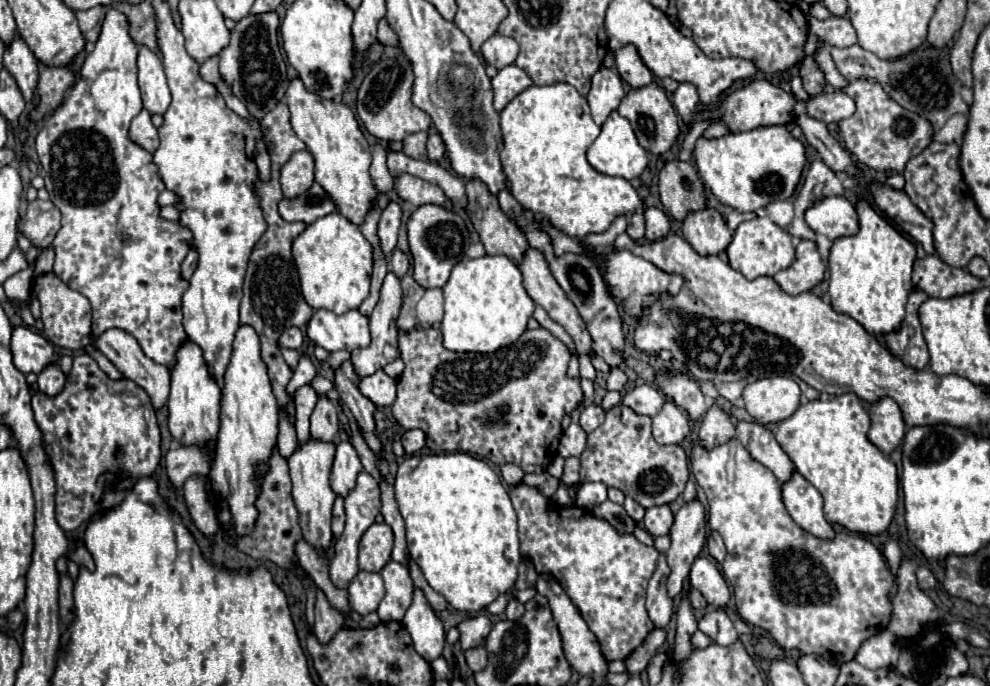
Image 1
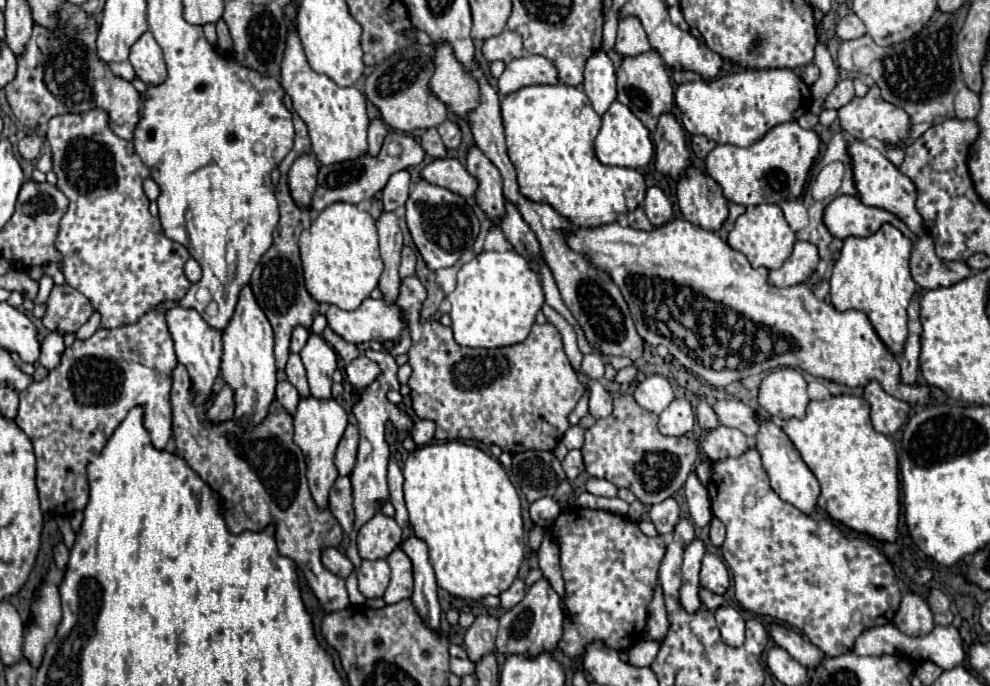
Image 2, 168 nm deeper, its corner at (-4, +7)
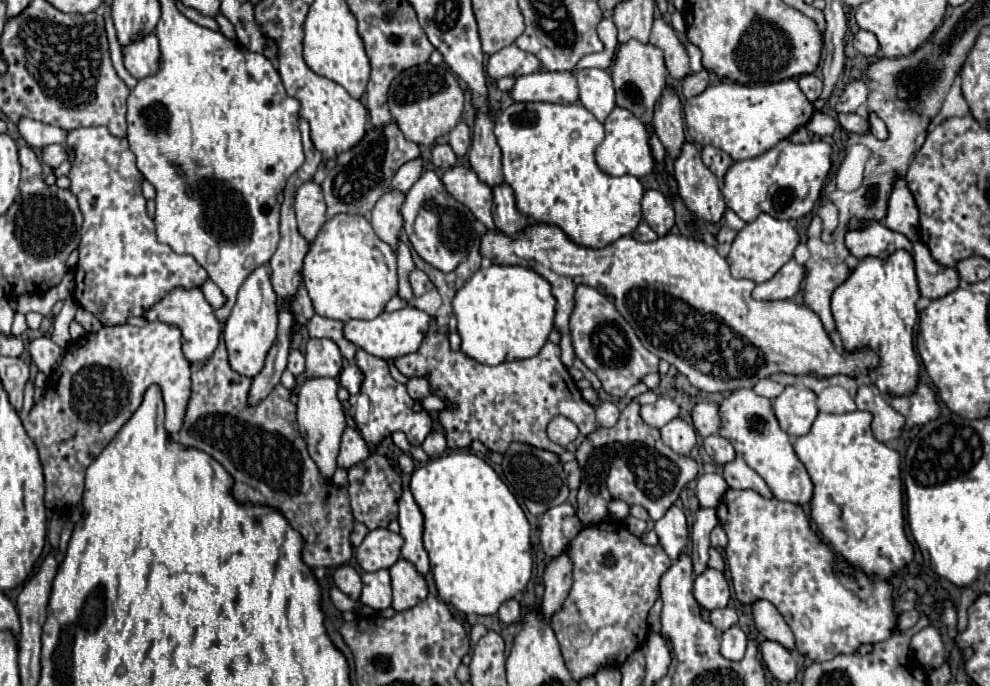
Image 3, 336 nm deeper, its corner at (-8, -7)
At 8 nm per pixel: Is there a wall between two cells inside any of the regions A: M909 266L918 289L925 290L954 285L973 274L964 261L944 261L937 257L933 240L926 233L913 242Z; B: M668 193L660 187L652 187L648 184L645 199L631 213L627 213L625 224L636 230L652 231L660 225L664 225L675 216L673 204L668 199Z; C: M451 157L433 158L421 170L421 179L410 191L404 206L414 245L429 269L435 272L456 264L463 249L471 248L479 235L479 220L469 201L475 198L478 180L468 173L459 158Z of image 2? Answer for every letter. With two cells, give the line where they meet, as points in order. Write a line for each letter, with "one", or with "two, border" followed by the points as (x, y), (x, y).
A: one
B: two, border (641, 206), (641, 209), (655, 227)
C: two, border (421, 178), (423, 177), (428, 181), (451, 189), (468, 200)

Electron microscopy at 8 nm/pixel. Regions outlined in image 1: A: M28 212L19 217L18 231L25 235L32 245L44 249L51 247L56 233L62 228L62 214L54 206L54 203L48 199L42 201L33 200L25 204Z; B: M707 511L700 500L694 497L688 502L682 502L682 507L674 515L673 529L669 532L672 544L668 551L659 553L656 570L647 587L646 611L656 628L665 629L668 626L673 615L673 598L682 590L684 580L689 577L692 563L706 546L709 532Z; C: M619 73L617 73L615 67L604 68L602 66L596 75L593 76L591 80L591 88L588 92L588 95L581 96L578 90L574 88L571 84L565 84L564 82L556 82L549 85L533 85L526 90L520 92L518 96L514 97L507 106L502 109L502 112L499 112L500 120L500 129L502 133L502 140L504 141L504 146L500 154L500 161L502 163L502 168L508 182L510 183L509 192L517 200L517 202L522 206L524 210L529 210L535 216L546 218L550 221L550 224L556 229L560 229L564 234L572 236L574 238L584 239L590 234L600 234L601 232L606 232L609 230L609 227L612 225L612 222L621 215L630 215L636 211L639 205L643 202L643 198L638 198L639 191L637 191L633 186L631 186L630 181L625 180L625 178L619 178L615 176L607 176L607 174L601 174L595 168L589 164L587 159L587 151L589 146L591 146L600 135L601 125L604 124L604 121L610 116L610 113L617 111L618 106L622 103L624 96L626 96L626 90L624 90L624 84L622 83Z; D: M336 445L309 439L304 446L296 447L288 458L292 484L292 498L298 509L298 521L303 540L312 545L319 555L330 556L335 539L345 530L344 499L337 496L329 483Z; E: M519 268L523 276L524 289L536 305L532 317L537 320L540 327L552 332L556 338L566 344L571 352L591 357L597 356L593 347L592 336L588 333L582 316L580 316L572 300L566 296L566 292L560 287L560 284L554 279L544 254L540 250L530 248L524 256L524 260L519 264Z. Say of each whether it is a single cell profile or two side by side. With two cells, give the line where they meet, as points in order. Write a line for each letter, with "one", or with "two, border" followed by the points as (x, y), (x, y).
A: one
B: two, border (665, 553), (666, 563), (669, 568), (666, 588), (667, 593), (672, 598)
C: two, border (585, 97), (592, 119), (600, 125)
D: two, border (337, 496), (332, 504), (330, 523), (331, 533), (335, 538)
E: two, border (536, 306), (540, 306), (570, 336), (575, 351)

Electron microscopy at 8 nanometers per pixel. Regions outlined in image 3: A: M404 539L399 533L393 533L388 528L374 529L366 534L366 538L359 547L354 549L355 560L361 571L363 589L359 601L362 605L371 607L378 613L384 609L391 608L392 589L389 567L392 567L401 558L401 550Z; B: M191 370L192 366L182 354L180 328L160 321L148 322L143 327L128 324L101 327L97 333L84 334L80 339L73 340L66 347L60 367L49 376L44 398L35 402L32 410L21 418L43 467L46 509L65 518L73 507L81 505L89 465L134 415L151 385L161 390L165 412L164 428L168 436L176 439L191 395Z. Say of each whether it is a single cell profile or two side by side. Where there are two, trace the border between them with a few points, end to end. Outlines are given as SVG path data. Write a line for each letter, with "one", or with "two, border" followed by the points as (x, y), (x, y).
A: two, border (388, 569), (380, 568), (374, 571), (361, 571)
B: one

